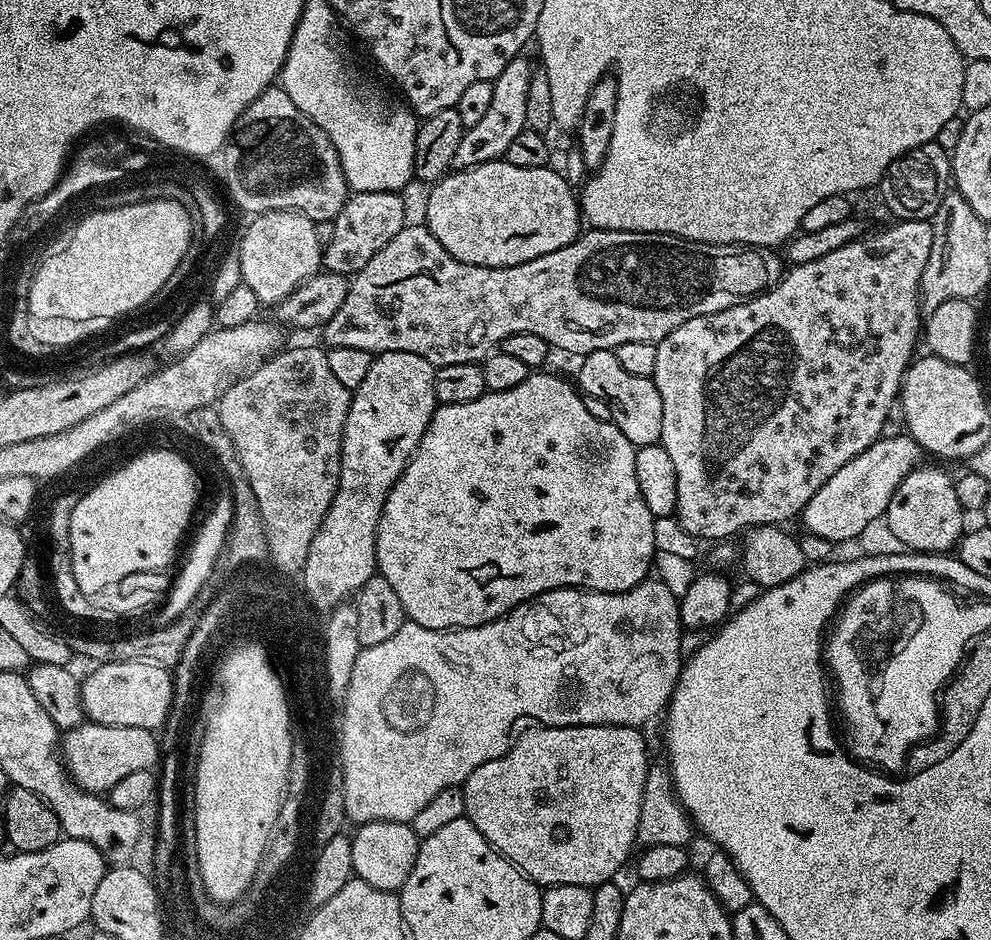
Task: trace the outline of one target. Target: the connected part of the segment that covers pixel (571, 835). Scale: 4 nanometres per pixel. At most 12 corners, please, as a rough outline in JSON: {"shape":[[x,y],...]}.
{"shape":[[532,726],[464,814],[540,886],[609,883],[650,767],[626,726]]}

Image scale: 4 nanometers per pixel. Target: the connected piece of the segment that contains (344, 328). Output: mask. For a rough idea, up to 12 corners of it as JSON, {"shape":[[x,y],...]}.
{"shape":[[405,223],[328,348],[475,364],[656,344],[776,285],[770,248],[581,231],[509,268]]}

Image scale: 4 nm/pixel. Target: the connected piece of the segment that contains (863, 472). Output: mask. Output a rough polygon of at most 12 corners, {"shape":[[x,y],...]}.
{"shape":[[881,435],[806,502],[805,533],[852,540],[922,464]]}

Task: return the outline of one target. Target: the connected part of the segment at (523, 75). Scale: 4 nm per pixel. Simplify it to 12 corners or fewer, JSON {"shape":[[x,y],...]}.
{"shape":[[521,54],[458,142],[452,168],[499,160],[526,126],[534,65]]}

